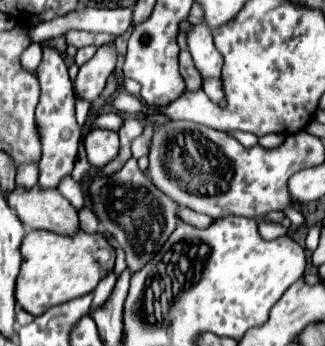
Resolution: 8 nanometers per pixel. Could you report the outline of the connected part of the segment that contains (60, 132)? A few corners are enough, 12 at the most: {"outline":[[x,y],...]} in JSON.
{"outline":[[43,48],[37,128],[39,186],[77,160],[79,124],[67,66]]}

